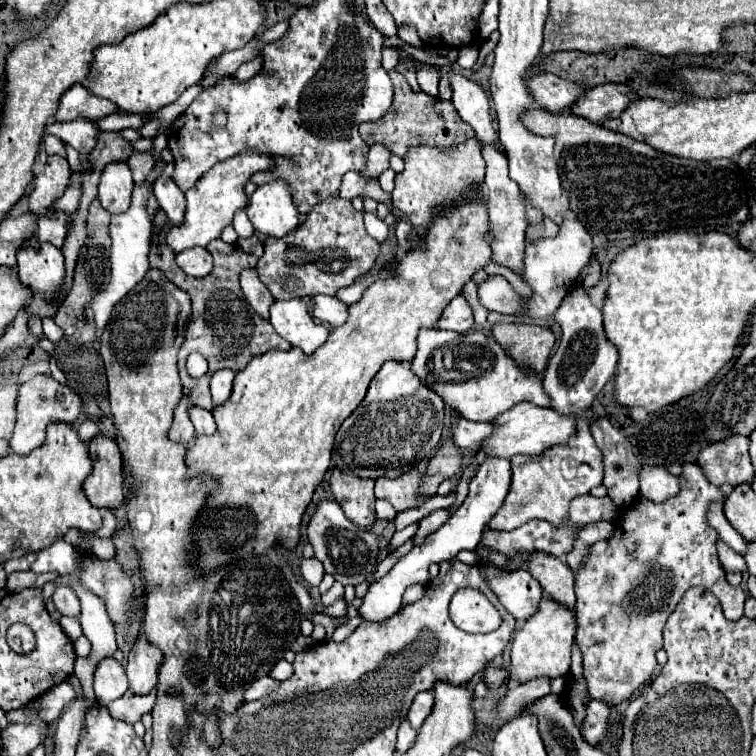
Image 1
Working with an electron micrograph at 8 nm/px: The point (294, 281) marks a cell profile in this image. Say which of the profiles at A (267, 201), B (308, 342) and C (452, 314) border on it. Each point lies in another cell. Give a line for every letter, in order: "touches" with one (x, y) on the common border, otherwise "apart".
A: touches (282, 235)
B: touches (293, 297)
C: apart

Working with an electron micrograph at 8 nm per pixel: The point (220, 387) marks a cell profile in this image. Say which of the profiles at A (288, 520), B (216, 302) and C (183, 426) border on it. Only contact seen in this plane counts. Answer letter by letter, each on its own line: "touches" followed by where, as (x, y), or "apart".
A: touches (231, 392)
B: touches (211, 378)
C: apart

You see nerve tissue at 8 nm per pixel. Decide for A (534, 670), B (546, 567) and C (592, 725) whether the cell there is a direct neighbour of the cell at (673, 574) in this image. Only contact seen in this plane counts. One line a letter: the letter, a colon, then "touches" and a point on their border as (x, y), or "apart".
A: touches (576, 626)
B: touches (575, 592)
C: touches (604, 700)

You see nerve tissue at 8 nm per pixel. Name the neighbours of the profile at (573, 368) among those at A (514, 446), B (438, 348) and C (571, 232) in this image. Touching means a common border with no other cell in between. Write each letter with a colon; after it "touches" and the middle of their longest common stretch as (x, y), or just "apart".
A: touches (563, 412)
B: touches (545, 390)
C: touches (562, 299)

